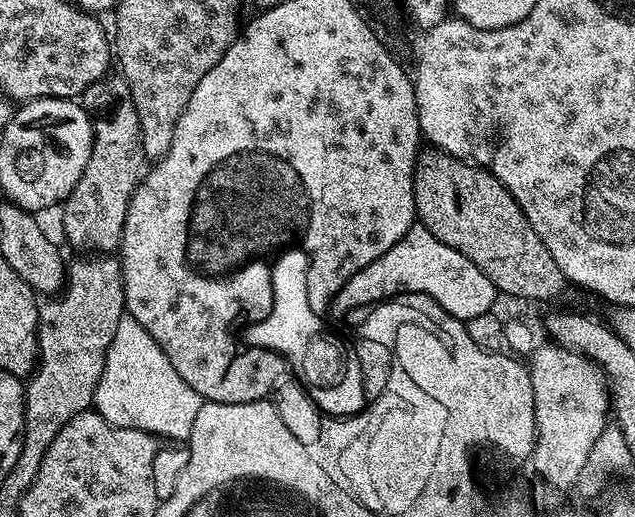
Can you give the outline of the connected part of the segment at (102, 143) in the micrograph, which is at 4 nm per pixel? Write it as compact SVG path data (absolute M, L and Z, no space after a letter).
M106 75L101 81L91 83L91 87L87 87L87 91L81 94L79 104L93 125L93 146L91 159L87 159L87 167L83 167L83 175L79 175L79 183L75 183L71 195L63 202L63 231L65 241L81 249L77 251L92 251L97 255L109 255L121 248L127 207L131 203L133 193L137 190L143 170L147 165L141 142L139 111L135 111L135 103L131 99L131 87L120 75Z

